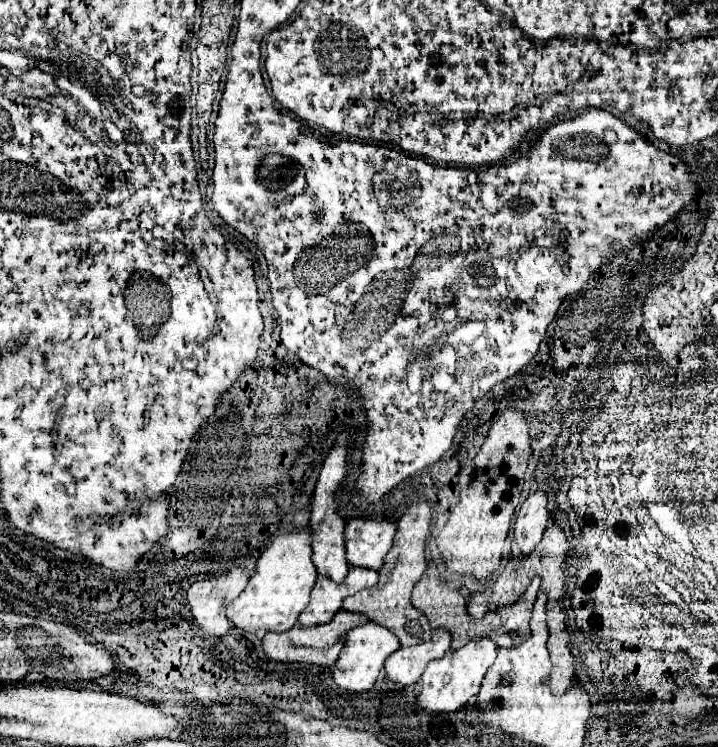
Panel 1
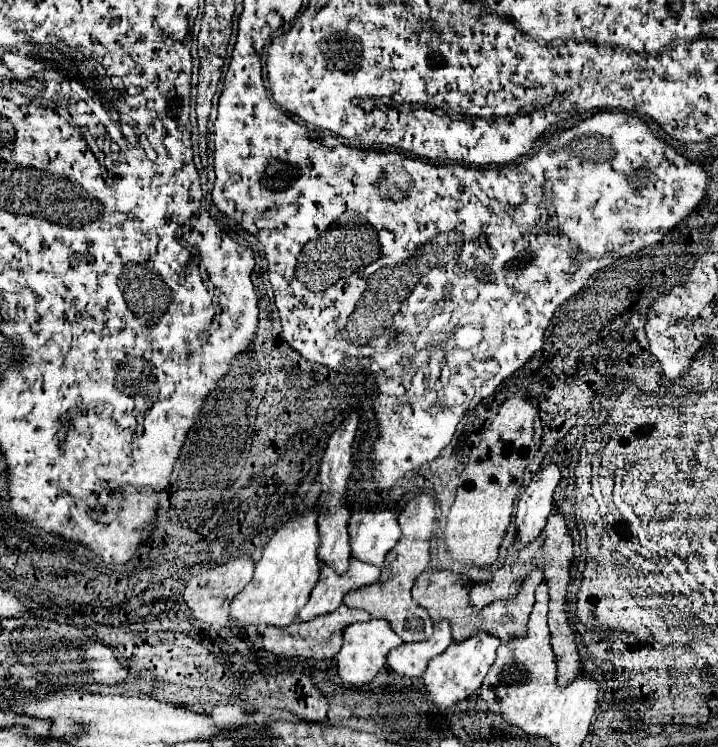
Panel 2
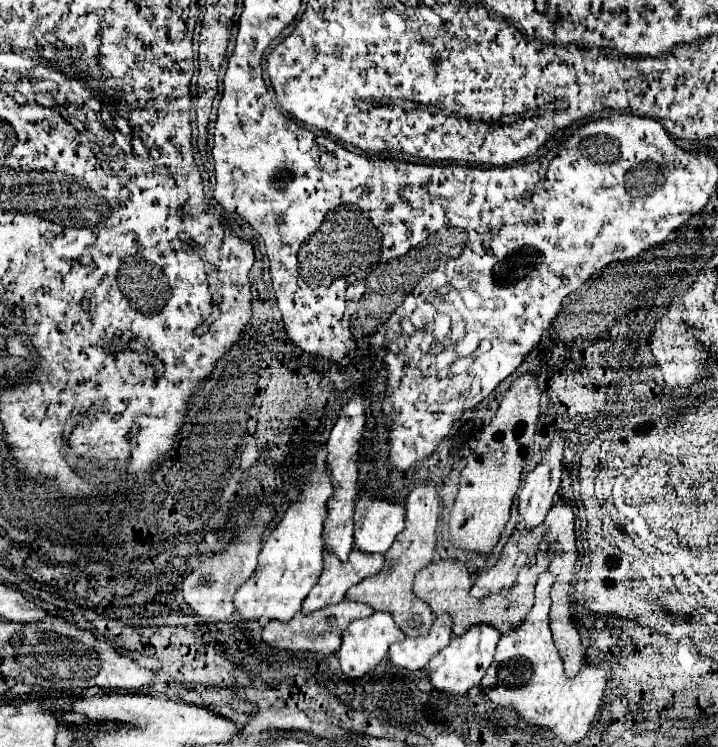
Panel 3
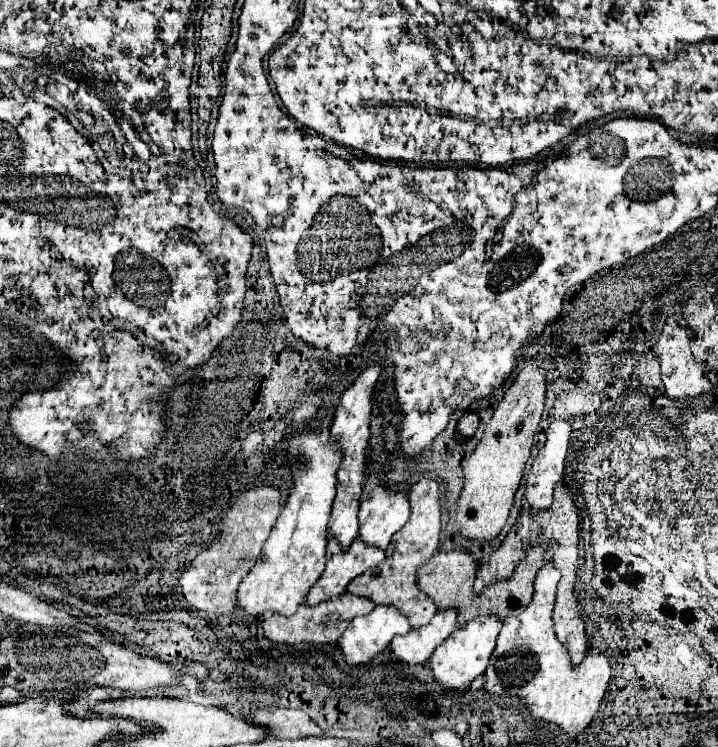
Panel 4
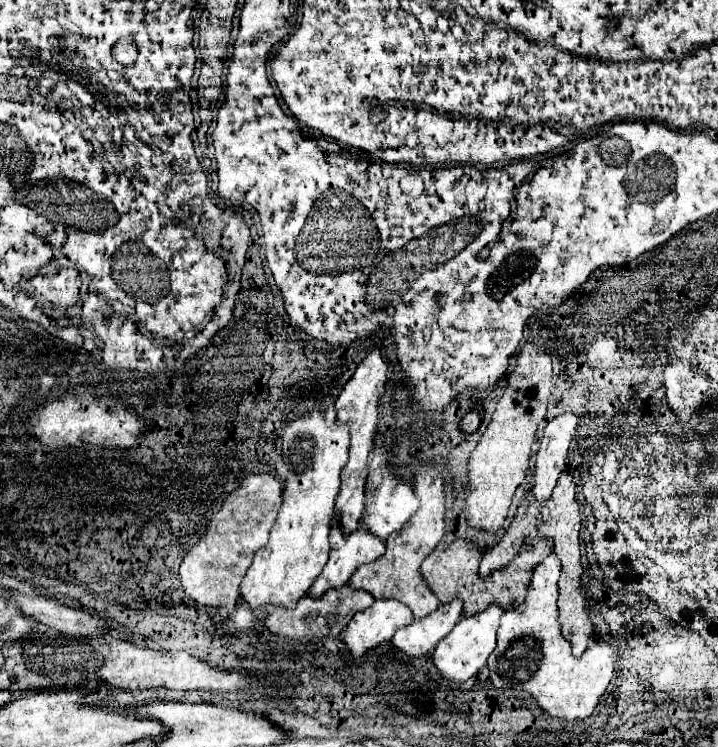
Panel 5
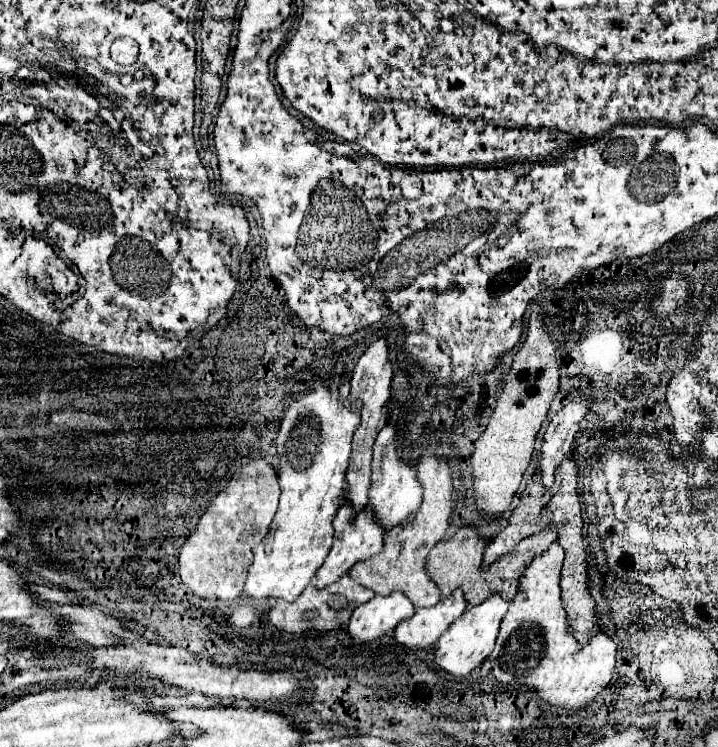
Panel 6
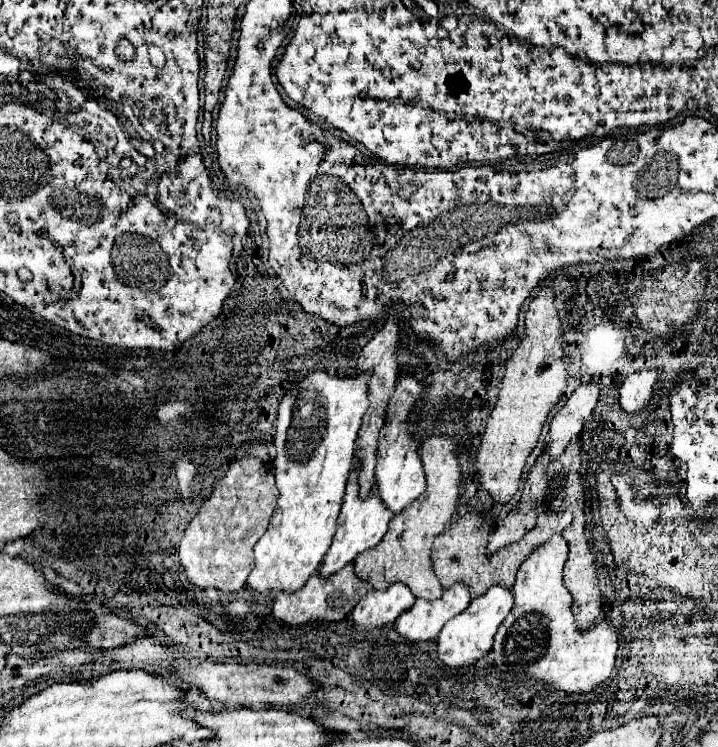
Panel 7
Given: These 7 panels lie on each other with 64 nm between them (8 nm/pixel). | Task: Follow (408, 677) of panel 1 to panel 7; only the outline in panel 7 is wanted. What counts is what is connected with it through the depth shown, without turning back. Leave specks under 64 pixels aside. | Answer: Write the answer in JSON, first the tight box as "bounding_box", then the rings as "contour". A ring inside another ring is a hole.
{"bounding_box":[396,584,472,640],"contour":[[[466,584],[446,588],[440,600],[416,600],[408,612],[396,620],[396,630],[408,640],[436,640],[442,626],[468,608],[472,594]]]}

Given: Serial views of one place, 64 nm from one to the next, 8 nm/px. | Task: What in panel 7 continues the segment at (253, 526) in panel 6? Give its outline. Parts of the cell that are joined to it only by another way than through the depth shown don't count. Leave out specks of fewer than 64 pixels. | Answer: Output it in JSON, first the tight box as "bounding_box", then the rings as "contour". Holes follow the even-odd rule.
{"bounding_box":[178,444,278,592],"contour":[[[252,444],[248,454],[230,466],[184,530],[178,554],[188,580],[200,588],[214,586],[224,592],[240,590],[252,572],[252,548],[266,532],[276,500],[278,490],[274,486],[274,468],[268,448],[264,444]]]}

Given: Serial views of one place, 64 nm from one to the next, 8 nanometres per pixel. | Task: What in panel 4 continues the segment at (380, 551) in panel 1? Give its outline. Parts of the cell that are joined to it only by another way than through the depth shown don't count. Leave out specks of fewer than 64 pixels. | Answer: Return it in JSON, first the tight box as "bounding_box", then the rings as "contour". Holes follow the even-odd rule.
{"bounding_box":[360,472,410,548],"contour":[[[370,472],[362,492],[360,506],[360,532],[366,544],[386,548],[392,534],[398,532],[410,518],[408,492],[394,492],[380,484],[376,472]]]}

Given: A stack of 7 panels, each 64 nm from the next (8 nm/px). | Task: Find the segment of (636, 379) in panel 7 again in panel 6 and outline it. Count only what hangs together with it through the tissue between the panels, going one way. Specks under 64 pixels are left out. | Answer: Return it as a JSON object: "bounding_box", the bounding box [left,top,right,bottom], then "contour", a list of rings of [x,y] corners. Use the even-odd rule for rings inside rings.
{"bounding_box":[622,376,644,400],"contour":[[[634,376],[634,378],[624,386],[622,396],[624,396],[626,400],[634,400],[634,398],[642,396],[642,392],[644,392],[644,378],[642,378],[642,376]]]}

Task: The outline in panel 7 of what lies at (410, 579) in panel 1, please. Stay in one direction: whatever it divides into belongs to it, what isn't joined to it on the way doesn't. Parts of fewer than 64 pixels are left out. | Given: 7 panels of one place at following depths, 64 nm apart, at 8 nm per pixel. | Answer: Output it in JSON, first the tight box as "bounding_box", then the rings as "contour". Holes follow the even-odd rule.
{"bounding_box":[354,434,462,600],"contour":[[[434,434],[428,440],[422,442],[422,462],[426,470],[426,492],[420,496],[420,500],[414,500],[400,516],[394,516],[390,520],[388,532],[384,534],[384,540],[376,548],[370,548],[368,552],[362,552],[354,560],[354,570],[360,578],[368,580],[374,588],[386,588],[392,582],[404,582],[414,596],[434,600],[442,596],[442,584],[436,580],[436,574],[432,572],[432,542],[434,538],[446,530],[452,514],[456,512],[456,504],[460,498],[460,454],[462,446],[456,436],[450,434]]]}

